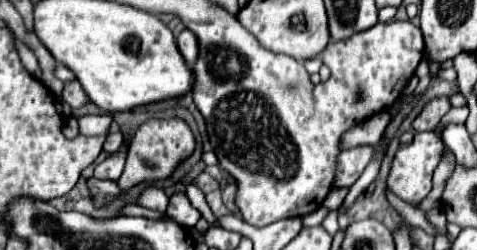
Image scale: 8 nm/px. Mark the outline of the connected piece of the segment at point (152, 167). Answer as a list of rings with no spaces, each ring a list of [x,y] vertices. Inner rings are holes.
[[[148,120],[140,130],[138,136],[134,138],[128,158],[126,158],[126,168],[122,176],[118,178],[118,186],[122,190],[128,190],[130,186],[142,182],[142,180],[154,180],[154,178],[164,178],[168,176],[176,164],[190,156],[194,150],[194,136],[190,128],[182,120]]]

